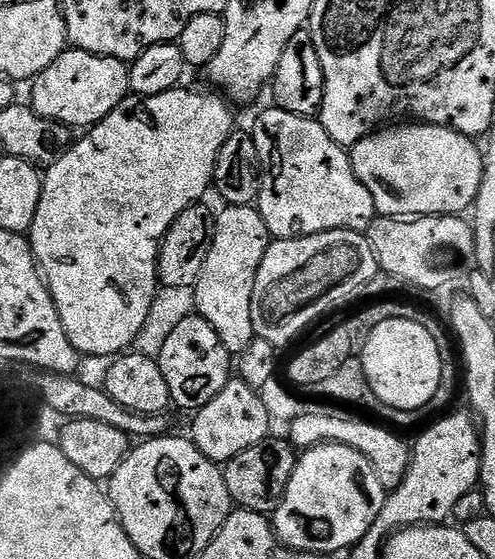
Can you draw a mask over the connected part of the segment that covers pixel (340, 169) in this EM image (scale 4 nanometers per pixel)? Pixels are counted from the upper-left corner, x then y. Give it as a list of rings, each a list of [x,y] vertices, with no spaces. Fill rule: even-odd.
[[[269,108],[257,116],[256,123],[250,127],[250,133],[254,144],[258,144],[264,165],[264,182],[260,185],[258,209],[273,239],[305,238],[331,230],[364,232],[378,217],[374,196],[370,196],[370,192],[358,180],[349,151],[338,145],[315,117],[303,118],[294,112]]]

